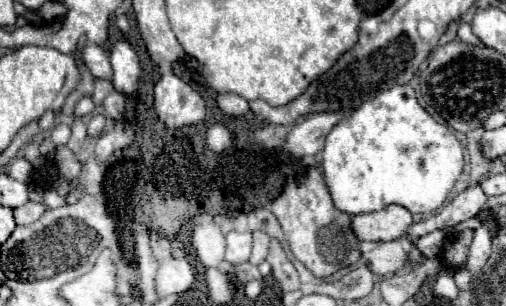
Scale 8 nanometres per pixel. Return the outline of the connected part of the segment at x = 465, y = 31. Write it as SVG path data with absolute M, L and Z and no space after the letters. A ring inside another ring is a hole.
M460 22L460 28L458 28L458 40L460 42L466 42L466 44L470 44L470 46L482 46L482 42L480 42L480 38L472 32L472 26L470 24L466 24L466 22Z

